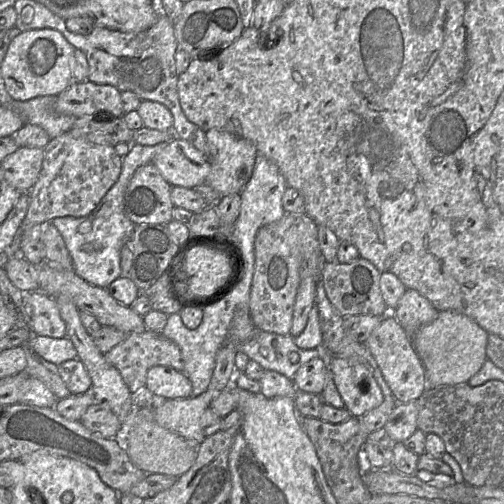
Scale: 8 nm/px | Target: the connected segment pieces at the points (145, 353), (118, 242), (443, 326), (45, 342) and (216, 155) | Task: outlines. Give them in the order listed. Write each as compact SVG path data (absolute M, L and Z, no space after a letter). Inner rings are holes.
M149 330L129 333L122 342L104 353L104 357L119 371L130 393L145 387L147 371L153 366L170 366L178 371L183 371L183 361L178 345L163 336L162 333Z
M161 142L153 146L132 145L128 154L122 158L119 178L89 215L83 217L56 217L50 221L63 237L72 258L73 270L86 282L106 288L121 276L120 251L126 243L129 244L129 239L135 227L135 224L124 212L126 189L135 171L139 167L151 163L154 156L167 145L168 142ZM85 243L98 243L100 250L86 252L83 250Z
M439 311L437 318L419 328L412 336L413 347L424 367L427 386L467 383L486 360L488 333L468 316L451 311Z
M32 335L27 341L27 345L46 361L52 362L57 366L67 360L77 358L77 351L67 336L63 338L52 338Z
M219 129L205 132L210 173L206 182L218 196L240 194L250 180L256 147L249 140Z

